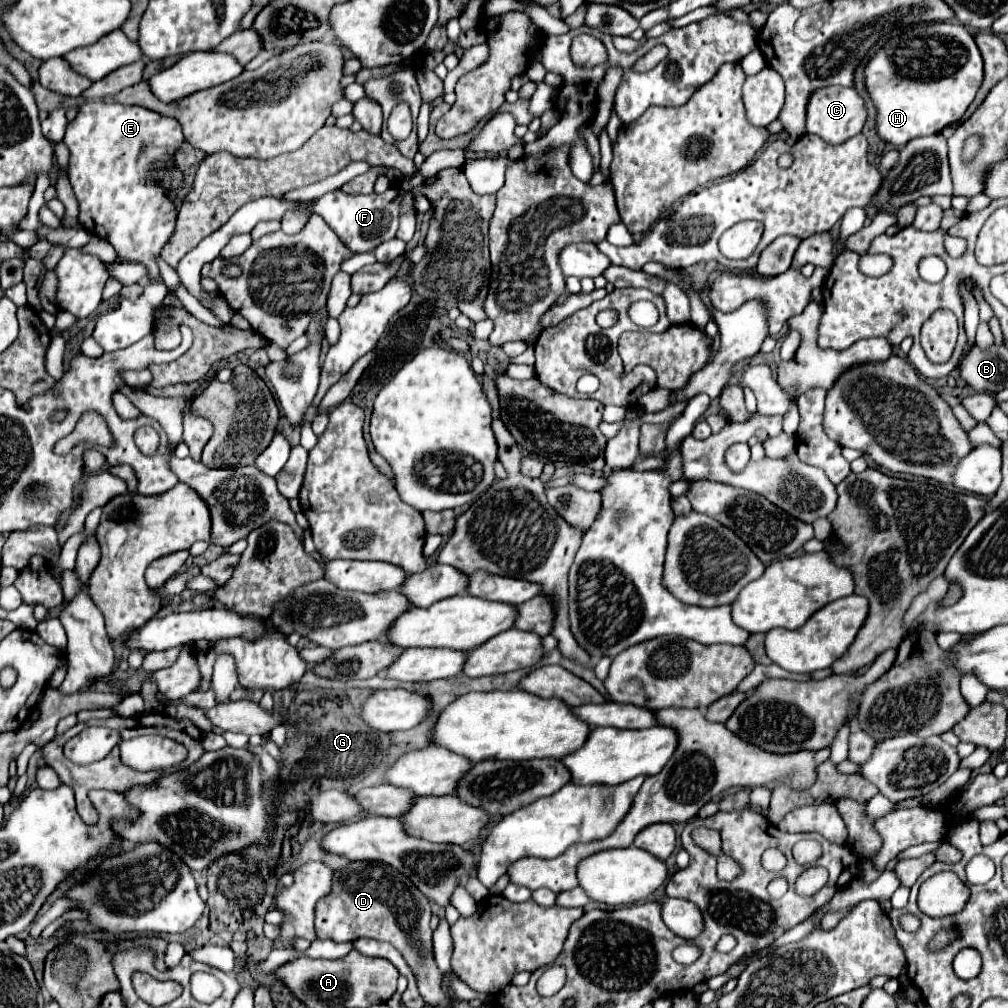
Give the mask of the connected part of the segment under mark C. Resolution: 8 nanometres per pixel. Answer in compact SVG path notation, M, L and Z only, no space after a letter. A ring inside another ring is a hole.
M836 85L822 87L822 89L816 89L808 99L808 105L806 105L806 131L822 137L826 143L840 145L840 143L848 141L850 137L854 137L862 131L864 121L866 121L864 101L850 87L836 87Z

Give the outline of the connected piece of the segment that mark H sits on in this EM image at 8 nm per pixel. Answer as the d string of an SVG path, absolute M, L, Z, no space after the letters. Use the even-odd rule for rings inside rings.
M956 21L914 25L900 35L892 35L864 67L864 87L876 107L876 133L880 141L898 149L914 137L940 133L944 127L960 121L968 105L974 101L980 83L982 55L968 29Z

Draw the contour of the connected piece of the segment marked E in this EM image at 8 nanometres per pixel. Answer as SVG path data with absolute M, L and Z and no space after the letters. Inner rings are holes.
M86 101L78 117L68 123L64 137L70 149L68 177L80 203L82 227L90 235L110 241L120 259L146 263L152 279L160 277L154 257L174 233L176 209L150 177L158 163L180 149L182 141L182 127L174 117L114 101Z

